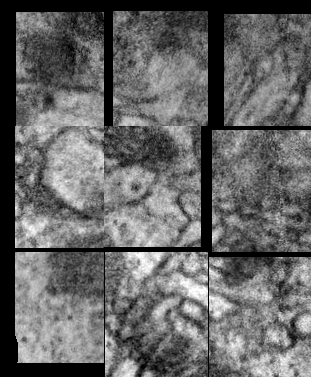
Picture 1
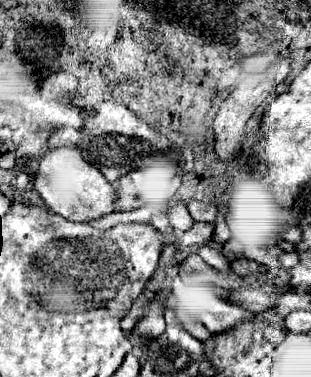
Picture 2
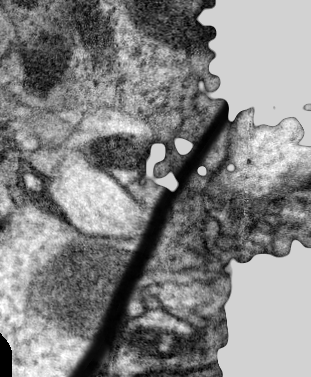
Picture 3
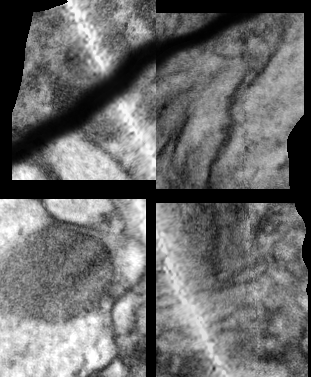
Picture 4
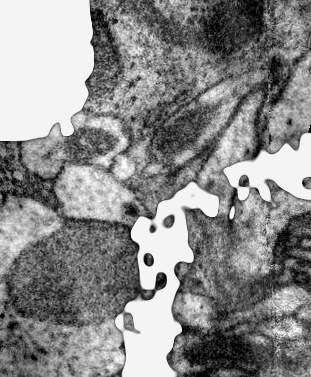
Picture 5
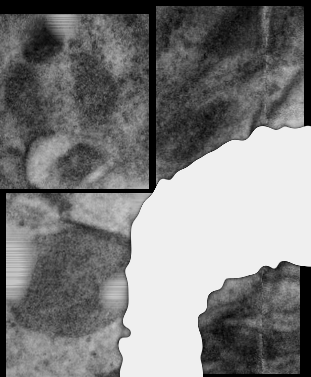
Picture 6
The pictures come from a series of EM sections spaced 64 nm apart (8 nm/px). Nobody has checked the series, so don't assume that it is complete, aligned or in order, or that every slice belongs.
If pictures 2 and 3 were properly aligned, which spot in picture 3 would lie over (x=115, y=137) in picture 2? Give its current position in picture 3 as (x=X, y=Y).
(x=126, y=139)

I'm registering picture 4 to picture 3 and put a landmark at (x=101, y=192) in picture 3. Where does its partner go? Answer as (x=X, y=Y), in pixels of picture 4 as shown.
(x=96, y=167)

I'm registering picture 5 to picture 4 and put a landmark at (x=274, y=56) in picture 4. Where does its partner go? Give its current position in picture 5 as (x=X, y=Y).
(x=293, y=65)

